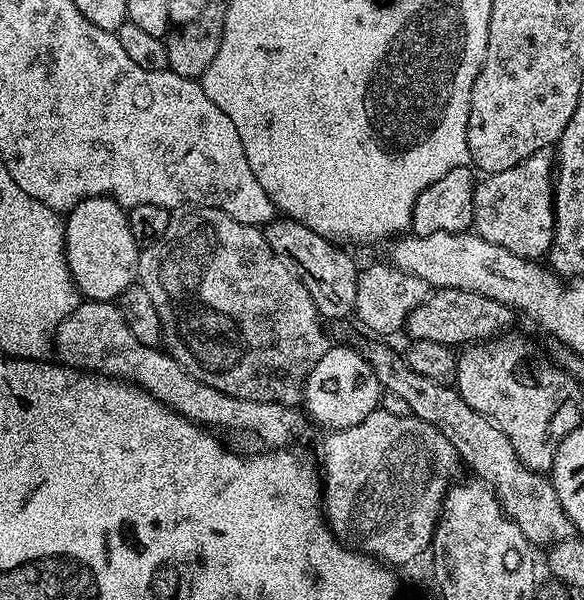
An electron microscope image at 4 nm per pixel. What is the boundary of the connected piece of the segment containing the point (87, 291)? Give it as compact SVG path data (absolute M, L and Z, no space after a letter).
M88 197L83 199L75 208L68 210L65 222L65 254L67 255L67 263L69 270L73 276L73 281L77 284L77 291L86 301L111 301L116 302L121 294L127 290L134 288L135 282L138 280L137 275L137 258L139 256L139 246L135 243L135 235L131 235L131 223L126 206L118 203L114 197Z

